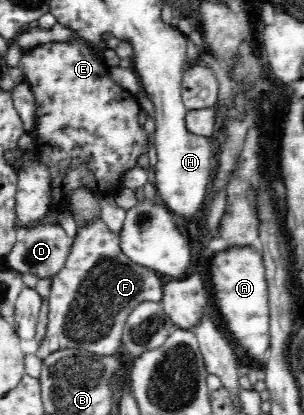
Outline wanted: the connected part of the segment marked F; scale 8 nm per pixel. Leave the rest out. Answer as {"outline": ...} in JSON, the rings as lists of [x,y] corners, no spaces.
{"outline":[[[102,219],[96,220],[91,226],[80,228],[64,267],[52,280],[46,333],[32,354],[41,362],[50,354],[67,349],[79,349],[105,356],[117,354],[127,317],[144,301],[161,302],[163,288],[160,275],[133,263],[127,257],[120,247],[118,235],[108,231]]]}

